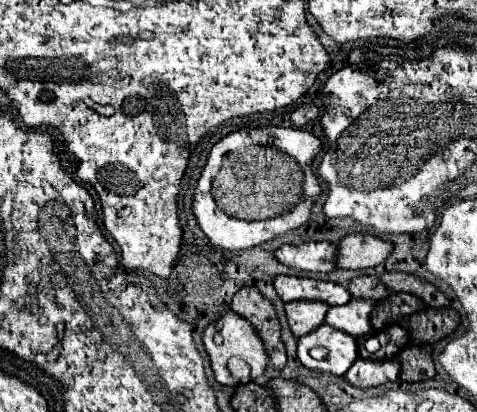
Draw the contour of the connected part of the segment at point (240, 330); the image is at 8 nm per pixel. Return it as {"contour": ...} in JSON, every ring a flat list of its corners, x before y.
{"contour":[[228,311,226,315,222,315,220,327,216,323,212,323,212,325,206,327,206,331,204,331,204,347,206,347,208,355,210,355,216,381,222,383,222,385,230,385,230,387,238,385,238,381,228,373,228,367,226,367,226,363,228,363,230,357,240,357,240,359,244,359,250,365,250,369,252,369,250,379,252,381,256,381,258,377,262,377,264,371,266,371,266,367,268,367,268,353,266,353,266,347,264,347,264,343,260,339,258,331,254,329,254,325,250,321,246,321,244,317,240,317,234,311]]}

